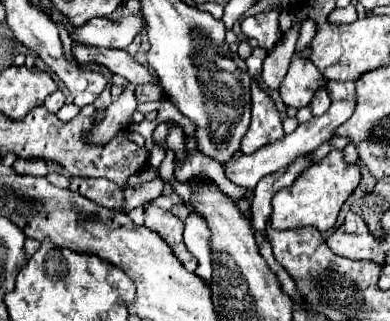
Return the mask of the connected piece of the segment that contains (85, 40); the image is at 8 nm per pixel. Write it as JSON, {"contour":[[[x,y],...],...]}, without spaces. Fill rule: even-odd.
{"contour":[[[124,16],[116,22],[108,18],[92,18],[86,24],[78,26],[70,34],[70,38],[80,46],[126,48],[140,30],[142,30],[142,18],[136,16]]]}

